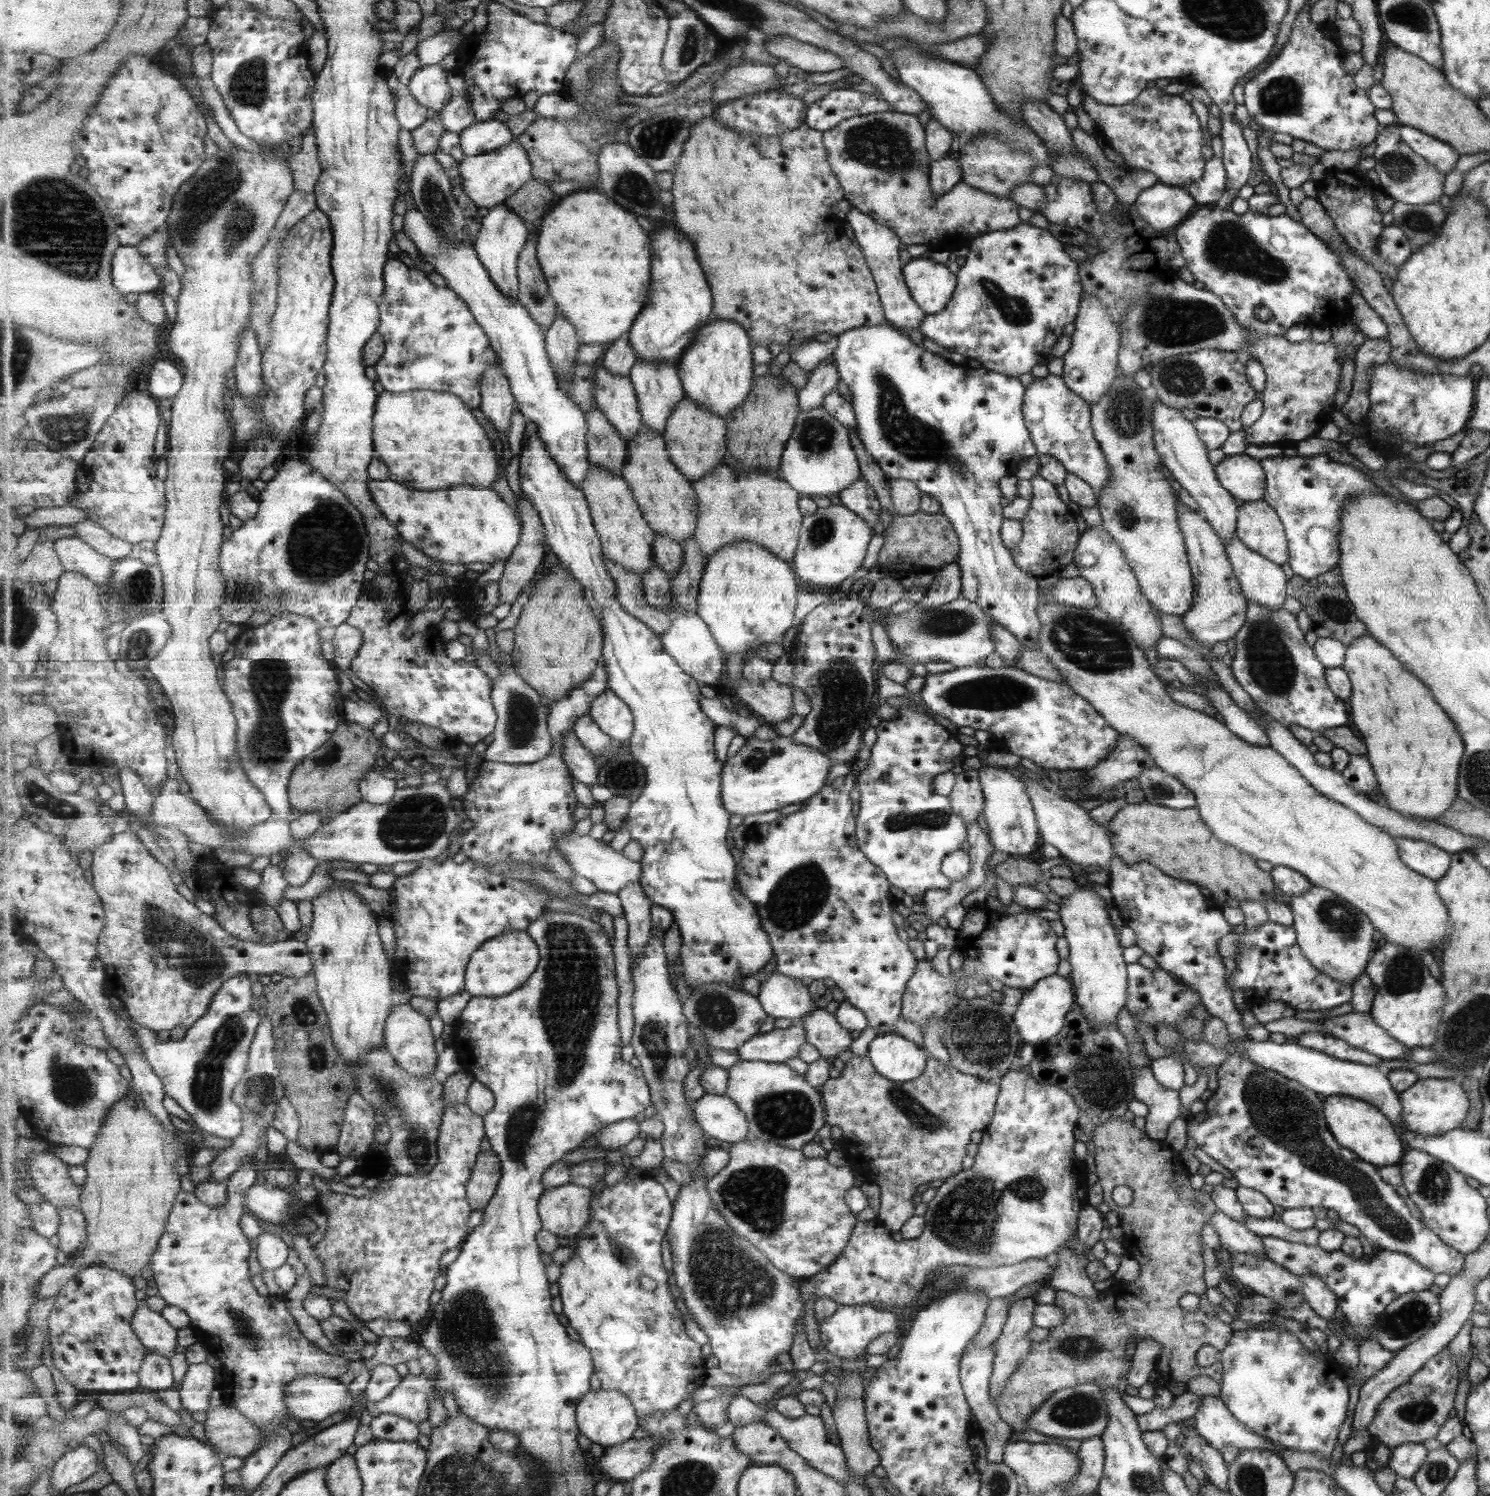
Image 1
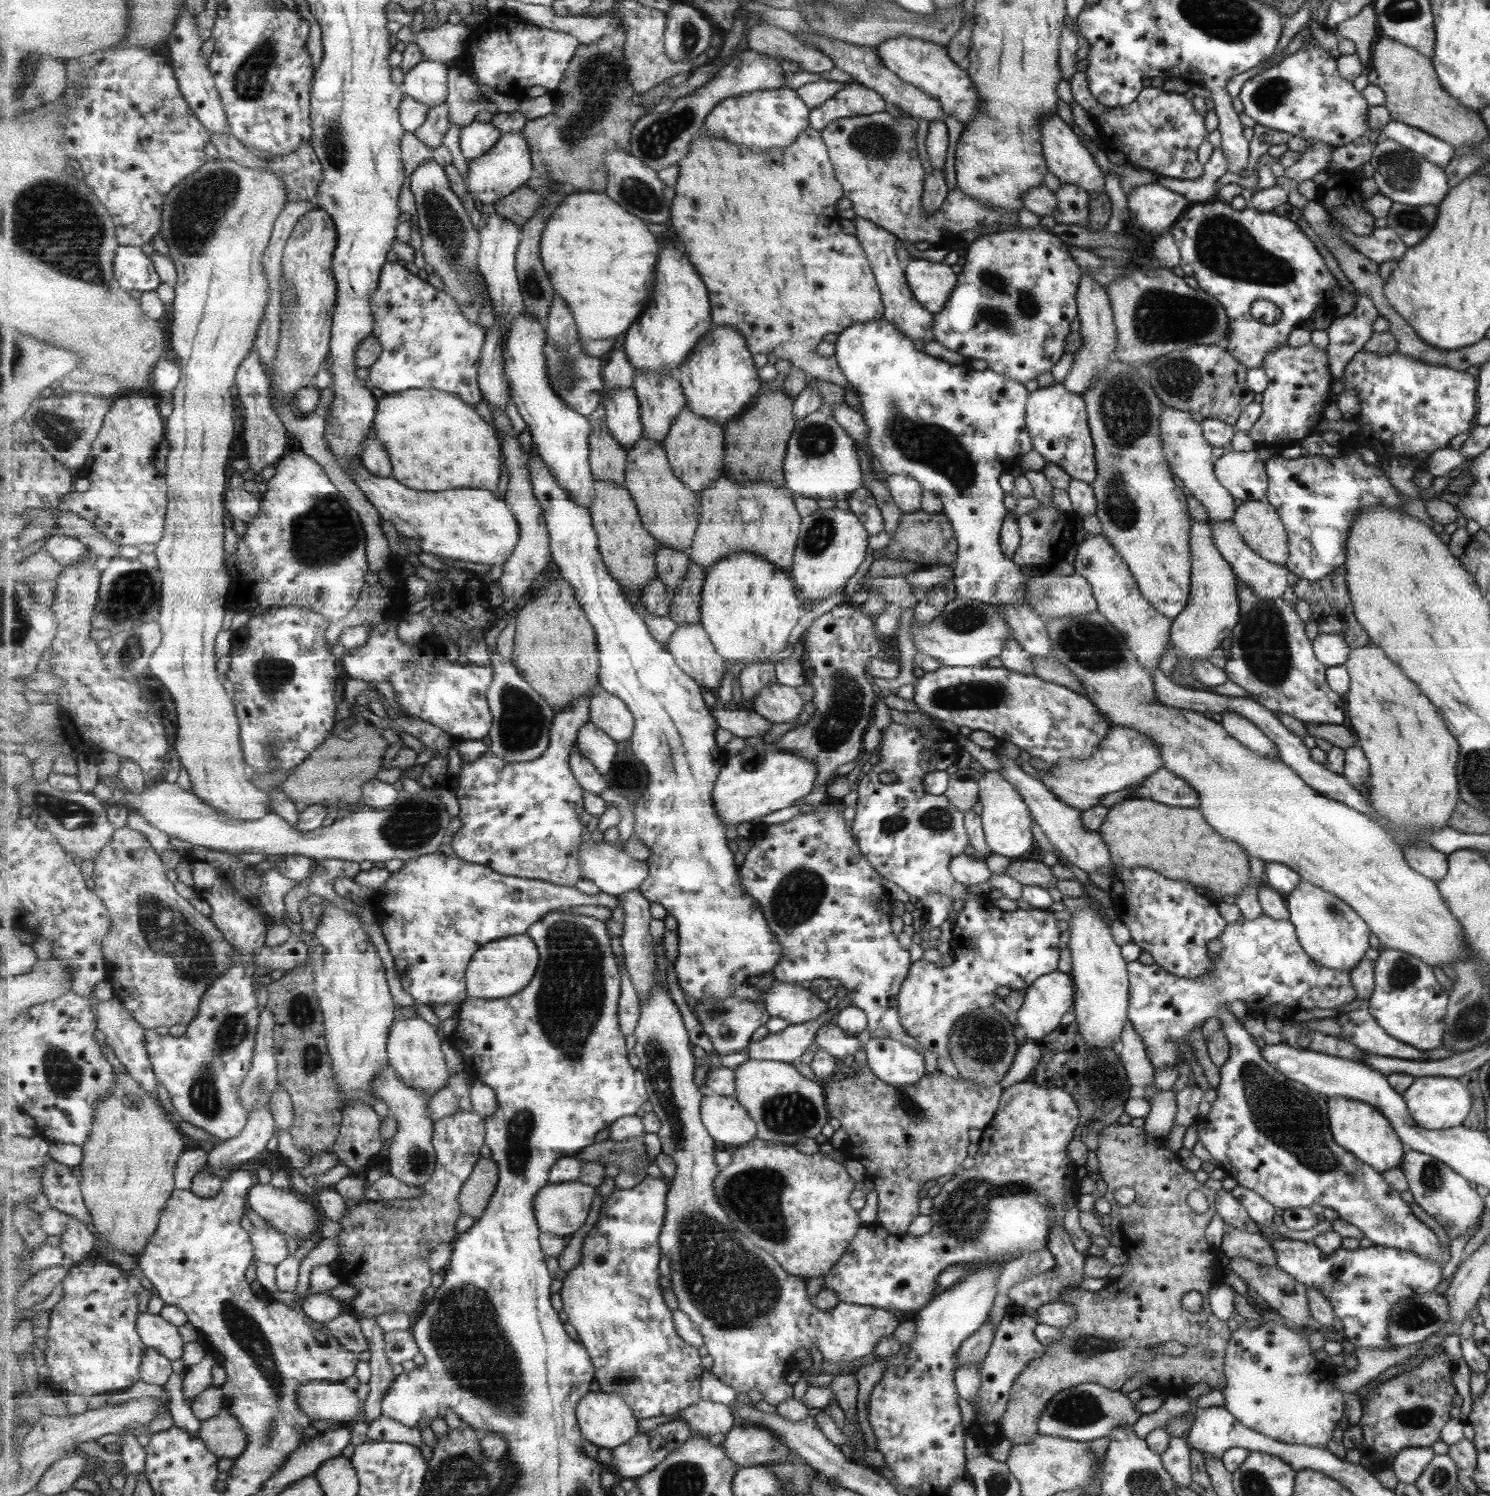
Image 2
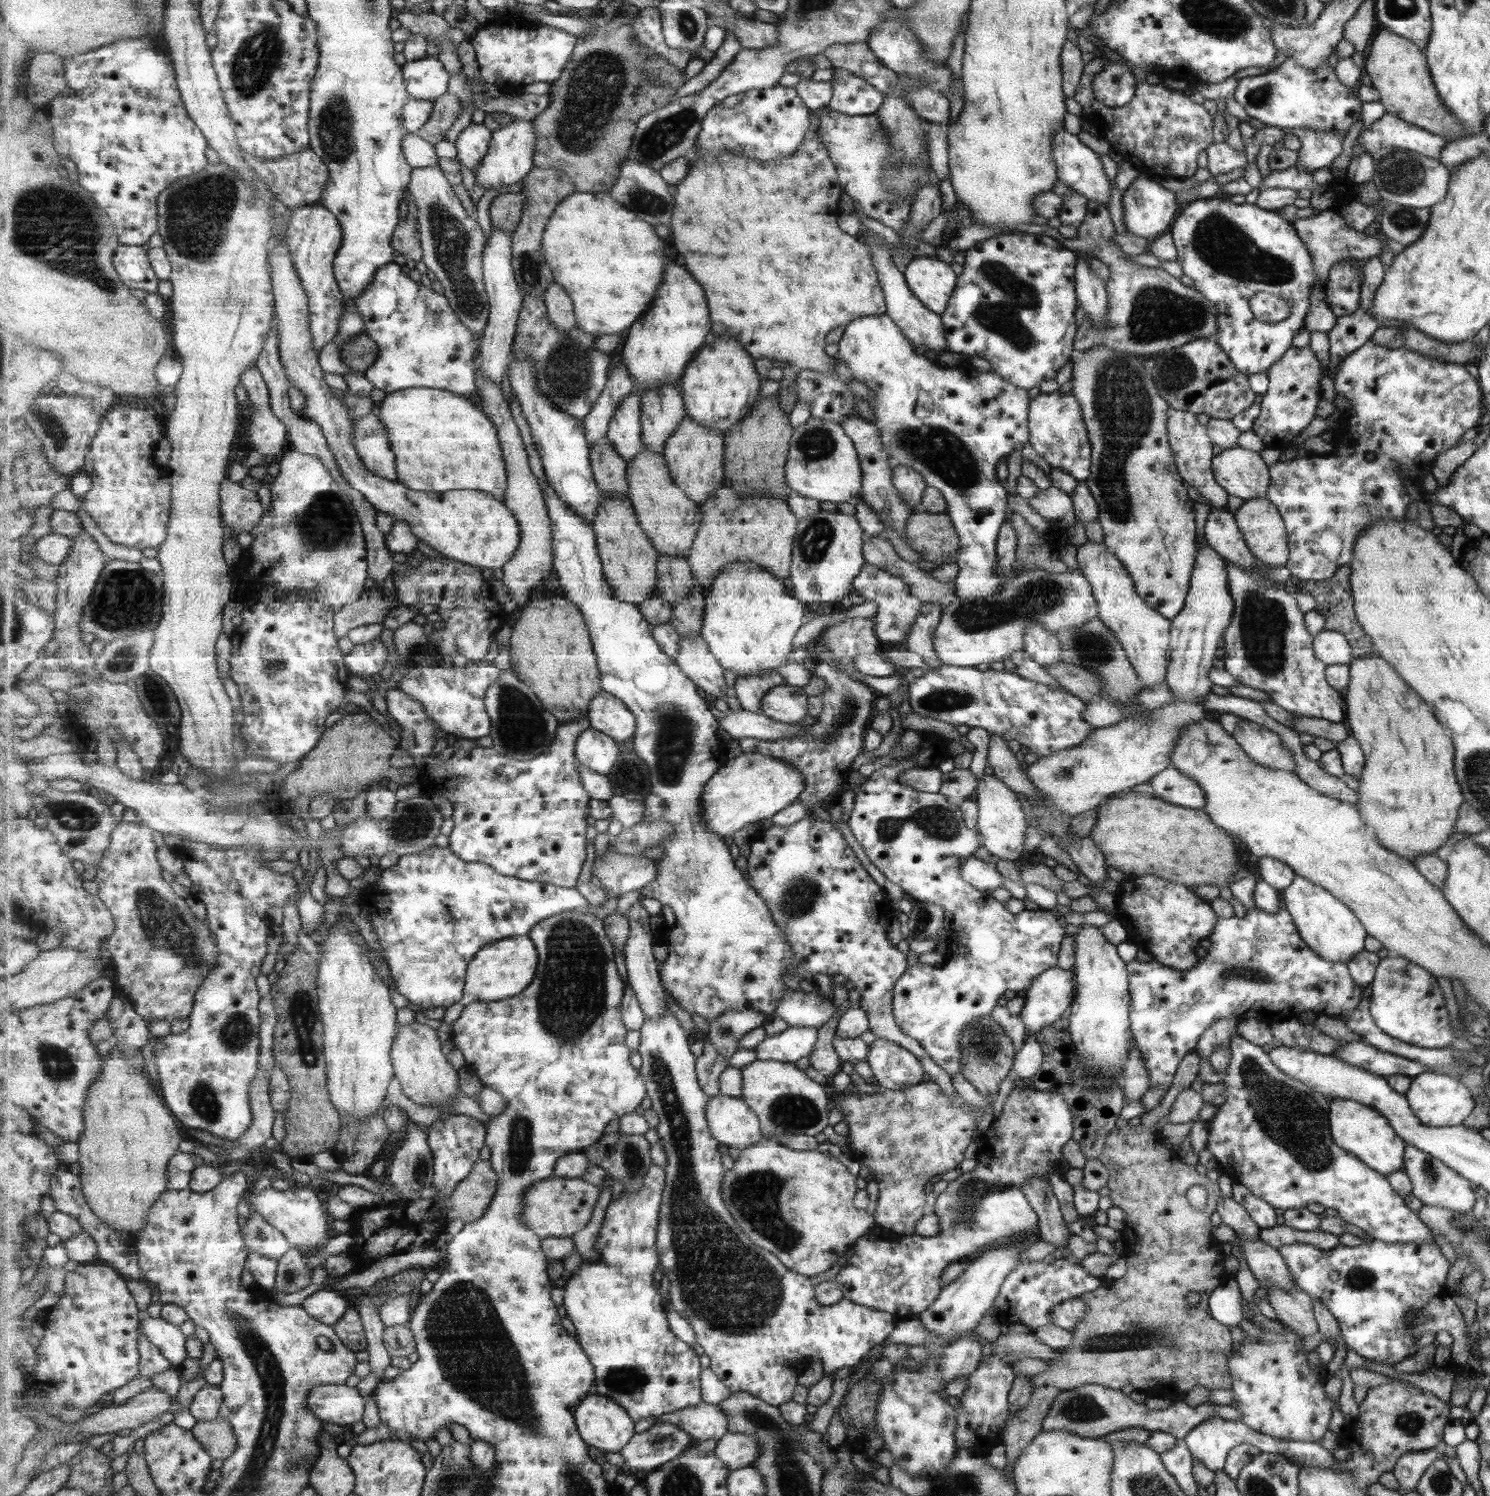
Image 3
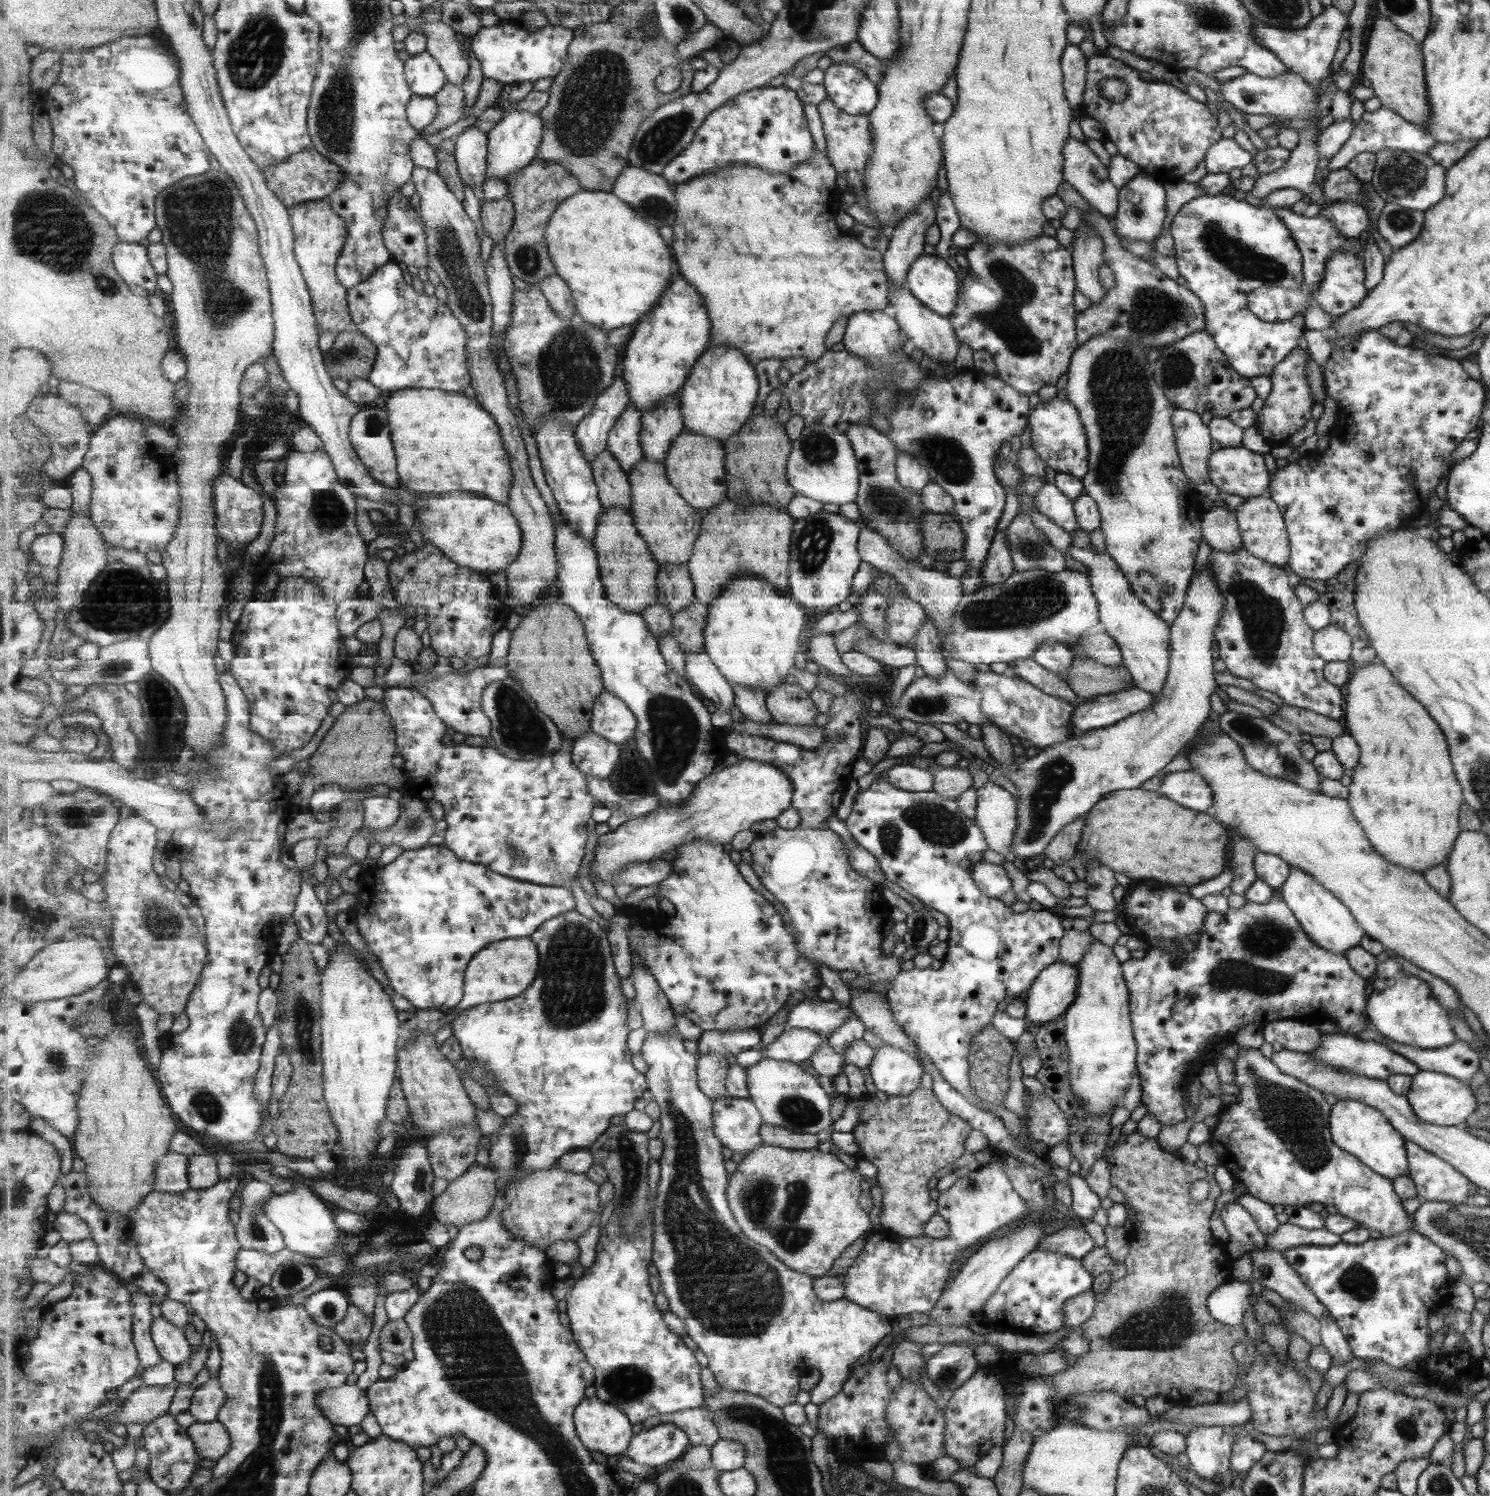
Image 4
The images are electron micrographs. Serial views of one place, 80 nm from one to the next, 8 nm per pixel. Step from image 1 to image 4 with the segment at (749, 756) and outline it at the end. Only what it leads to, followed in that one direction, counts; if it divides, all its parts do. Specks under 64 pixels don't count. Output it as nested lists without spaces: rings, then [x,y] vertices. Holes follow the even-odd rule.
[[[739,755],[735,764],[711,773],[699,782],[693,796],[685,799],[681,808],[659,808],[627,820],[614,831],[598,835],[590,864],[590,880],[613,883],[614,878],[630,864],[661,859],[663,854],[677,851],[680,846],[696,840],[731,844],[739,832],[749,830],[755,822],[779,818],[792,807],[794,796],[793,780],[777,765]]]

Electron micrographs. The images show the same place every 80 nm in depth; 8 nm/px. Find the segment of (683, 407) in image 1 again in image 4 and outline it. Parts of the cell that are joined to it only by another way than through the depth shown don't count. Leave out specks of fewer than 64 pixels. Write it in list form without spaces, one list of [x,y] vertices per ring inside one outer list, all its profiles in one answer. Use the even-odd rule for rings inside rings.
[[[686,428],[682,435],[674,440],[670,454],[663,463],[666,465],[671,484],[678,488],[682,497],[693,508],[707,514],[709,510],[719,506],[728,498],[726,457],[723,441],[701,436],[698,432],[691,432],[689,428]]]

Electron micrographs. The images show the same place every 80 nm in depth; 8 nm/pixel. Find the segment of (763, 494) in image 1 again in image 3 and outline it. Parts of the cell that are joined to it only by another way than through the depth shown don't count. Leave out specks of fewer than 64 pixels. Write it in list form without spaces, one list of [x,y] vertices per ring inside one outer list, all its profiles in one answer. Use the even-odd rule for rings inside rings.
[[[724,486],[703,504],[702,510],[702,528],[688,559],[694,579],[704,588],[706,596],[715,579],[736,562],[752,562],[779,580],[789,581],[800,520],[787,500],[774,498],[766,492],[758,492],[754,499],[745,499],[733,488]]]

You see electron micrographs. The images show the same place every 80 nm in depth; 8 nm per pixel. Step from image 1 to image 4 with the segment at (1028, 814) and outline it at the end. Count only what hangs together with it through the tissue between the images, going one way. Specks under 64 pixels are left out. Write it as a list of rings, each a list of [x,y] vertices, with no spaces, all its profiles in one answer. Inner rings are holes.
[[[986,781],[975,790],[976,809],[974,823],[986,837],[988,849],[1012,862],[1014,853],[1010,852],[1010,840],[1017,830],[1017,802],[997,784]]]

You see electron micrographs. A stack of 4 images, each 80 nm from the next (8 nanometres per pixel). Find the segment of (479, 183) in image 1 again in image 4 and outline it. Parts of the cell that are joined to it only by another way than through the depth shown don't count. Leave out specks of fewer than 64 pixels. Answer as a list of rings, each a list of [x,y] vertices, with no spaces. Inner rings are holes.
[[[525,109],[506,112],[505,116],[493,127],[493,130],[487,134],[490,166],[487,170],[487,178],[505,182],[515,172],[521,172],[522,168],[528,167],[539,154],[545,134],[544,120],[539,113]]]

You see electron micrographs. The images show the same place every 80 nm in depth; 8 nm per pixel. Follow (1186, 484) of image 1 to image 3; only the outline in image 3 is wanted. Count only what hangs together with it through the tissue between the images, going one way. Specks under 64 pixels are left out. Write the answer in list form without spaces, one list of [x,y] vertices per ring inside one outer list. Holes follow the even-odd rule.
[[[1171,410],[1168,416],[1168,441],[1170,442],[1171,454],[1174,456],[1175,464],[1180,476],[1187,484],[1191,484],[1201,496],[1209,500],[1210,507],[1227,511],[1228,494],[1214,480],[1213,469],[1210,461],[1213,459],[1211,440],[1205,425],[1199,424],[1195,419],[1196,414],[1182,410]]]

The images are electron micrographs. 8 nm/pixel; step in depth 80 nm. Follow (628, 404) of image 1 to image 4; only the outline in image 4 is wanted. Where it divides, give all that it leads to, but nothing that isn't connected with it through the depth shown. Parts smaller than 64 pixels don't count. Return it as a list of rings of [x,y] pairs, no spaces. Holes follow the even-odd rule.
[[[631,402],[627,410],[619,417],[608,440],[608,450],[628,475],[646,457],[642,446],[642,416],[644,414]]]

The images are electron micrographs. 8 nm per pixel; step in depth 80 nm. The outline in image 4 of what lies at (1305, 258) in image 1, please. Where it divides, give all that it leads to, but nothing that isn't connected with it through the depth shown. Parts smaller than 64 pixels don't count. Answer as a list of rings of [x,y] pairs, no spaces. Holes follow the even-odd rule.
[[[1217,194],[1198,195],[1197,198],[1185,202],[1173,216],[1168,232],[1174,242],[1173,258],[1178,276],[1185,280],[1185,288],[1189,288],[1202,301],[1203,309],[1206,310],[1204,331],[1210,333],[1231,368],[1242,377],[1269,377],[1274,367],[1297,347],[1297,340],[1303,336],[1305,329],[1304,315],[1299,315],[1288,322],[1262,322],[1250,312],[1246,296],[1256,289],[1292,289],[1303,283],[1302,254],[1299,253],[1289,229],[1279,221],[1272,208],[1258,208],[1247,204],[1244,200]]]

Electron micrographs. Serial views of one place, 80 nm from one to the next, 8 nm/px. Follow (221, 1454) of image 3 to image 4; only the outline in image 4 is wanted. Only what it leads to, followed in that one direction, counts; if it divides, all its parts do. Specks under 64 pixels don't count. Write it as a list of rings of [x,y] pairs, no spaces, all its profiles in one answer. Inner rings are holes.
[[[221,1422],[196,1423],[188,1427],[188,1432],[202,1458],[218,1461],[230,1450],[230,1433]]]

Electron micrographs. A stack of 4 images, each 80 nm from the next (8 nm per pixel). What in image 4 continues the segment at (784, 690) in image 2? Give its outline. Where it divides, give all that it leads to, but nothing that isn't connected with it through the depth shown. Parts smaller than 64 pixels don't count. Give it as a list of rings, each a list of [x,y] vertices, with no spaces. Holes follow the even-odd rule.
[[[783,684],[771,691],[767,698],[767,707],[771,711],[773,720],[780,724],[813,725],[813,719],[818,715],[809,694],[799,685]]]

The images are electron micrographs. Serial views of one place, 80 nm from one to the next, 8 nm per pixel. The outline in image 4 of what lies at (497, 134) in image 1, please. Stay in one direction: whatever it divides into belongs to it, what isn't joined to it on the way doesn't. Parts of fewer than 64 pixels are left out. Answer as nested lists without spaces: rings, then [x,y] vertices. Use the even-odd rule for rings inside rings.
[[[472,125],[458,136],[454,152],[463,183],[471,188],[482,186],[490,167],[488,135]]]

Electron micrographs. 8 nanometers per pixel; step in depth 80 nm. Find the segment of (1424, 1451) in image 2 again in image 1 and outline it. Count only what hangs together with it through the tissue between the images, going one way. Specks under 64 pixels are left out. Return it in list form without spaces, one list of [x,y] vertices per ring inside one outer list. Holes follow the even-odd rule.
[[[1407,1442],[1396,1446],[1389,1454],[1387,1467],[1397,1477],[1412,1479],[1418,1472],[1421,1464],[1424,1463],[1428,1451],[1422,1444]]]

